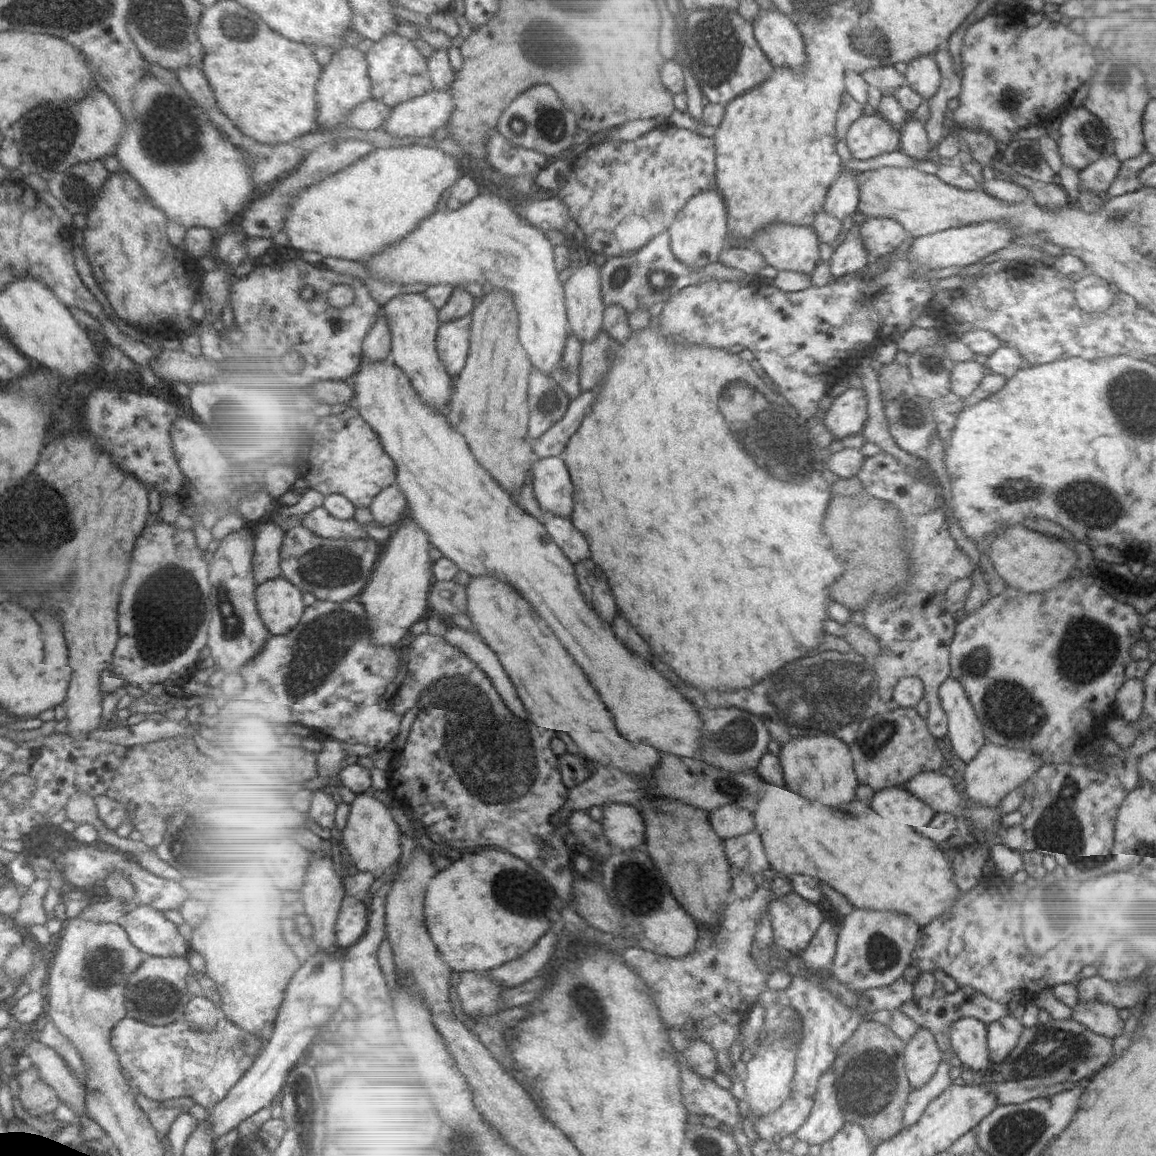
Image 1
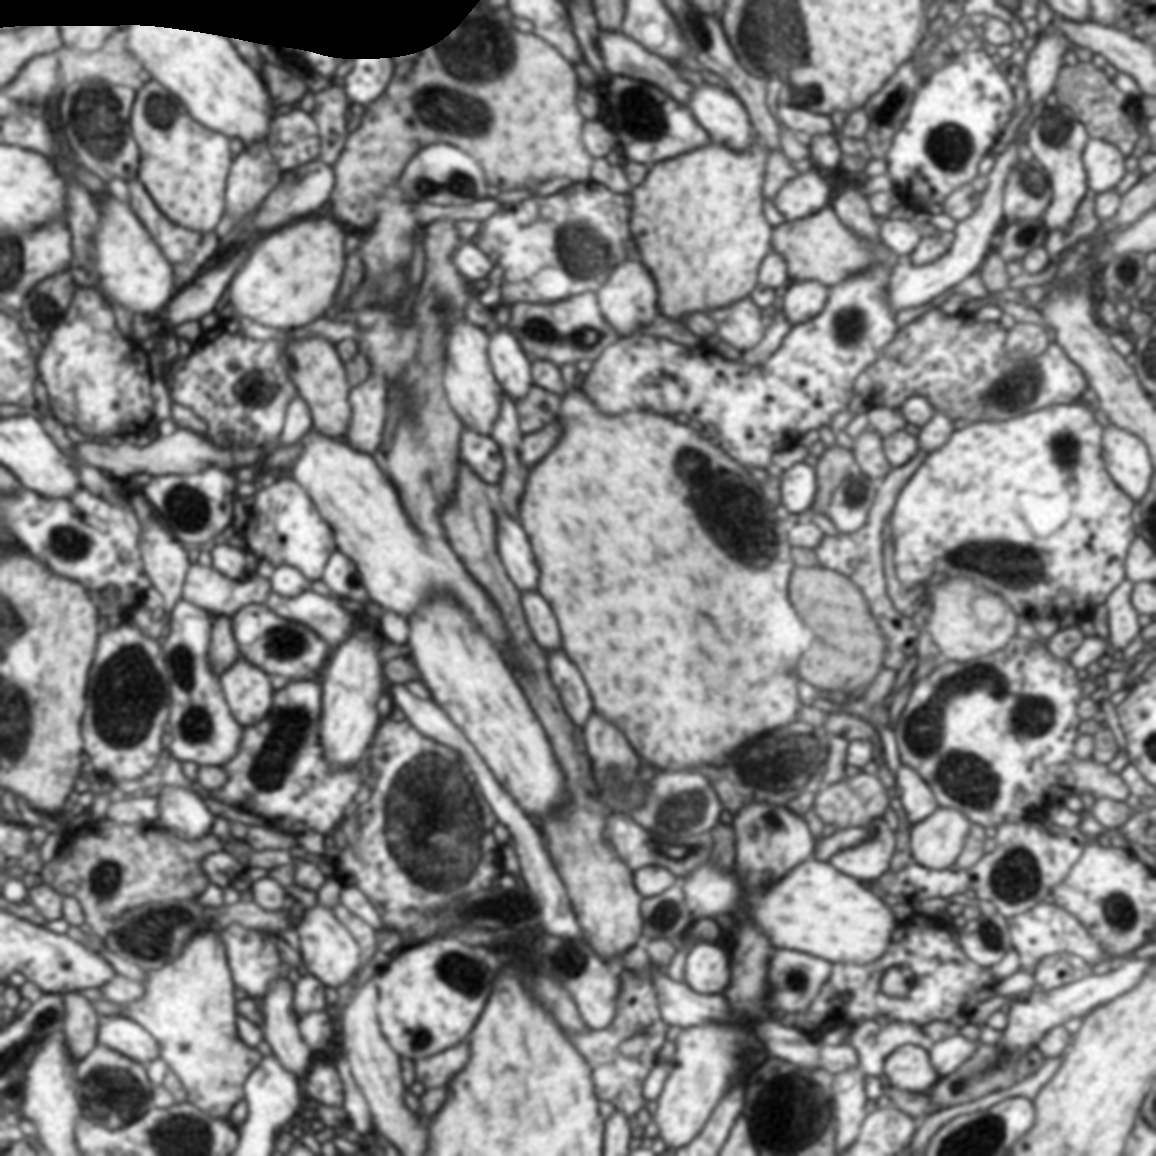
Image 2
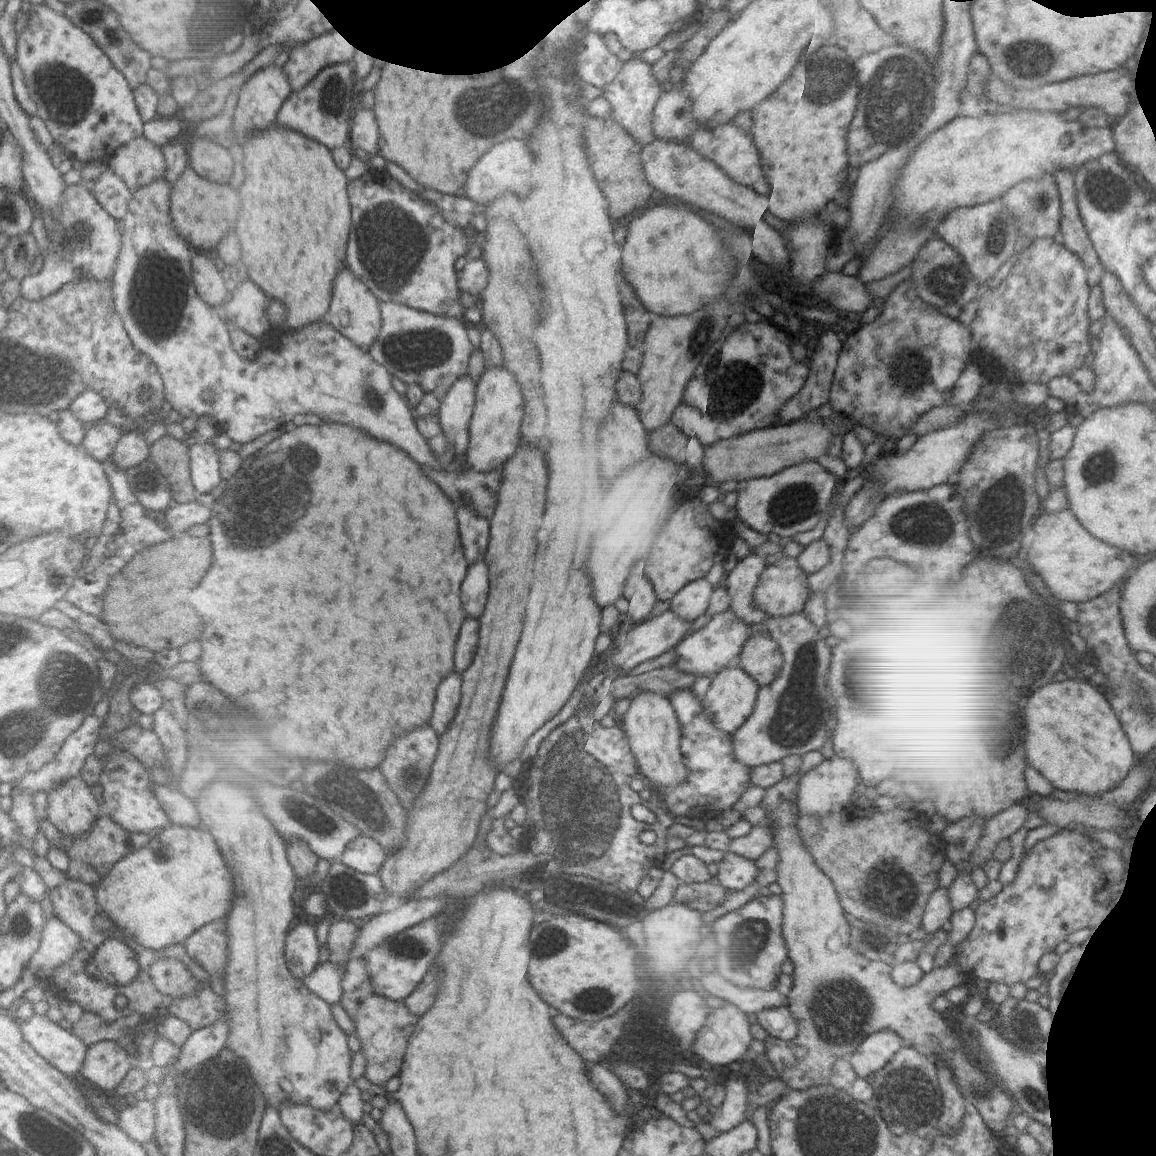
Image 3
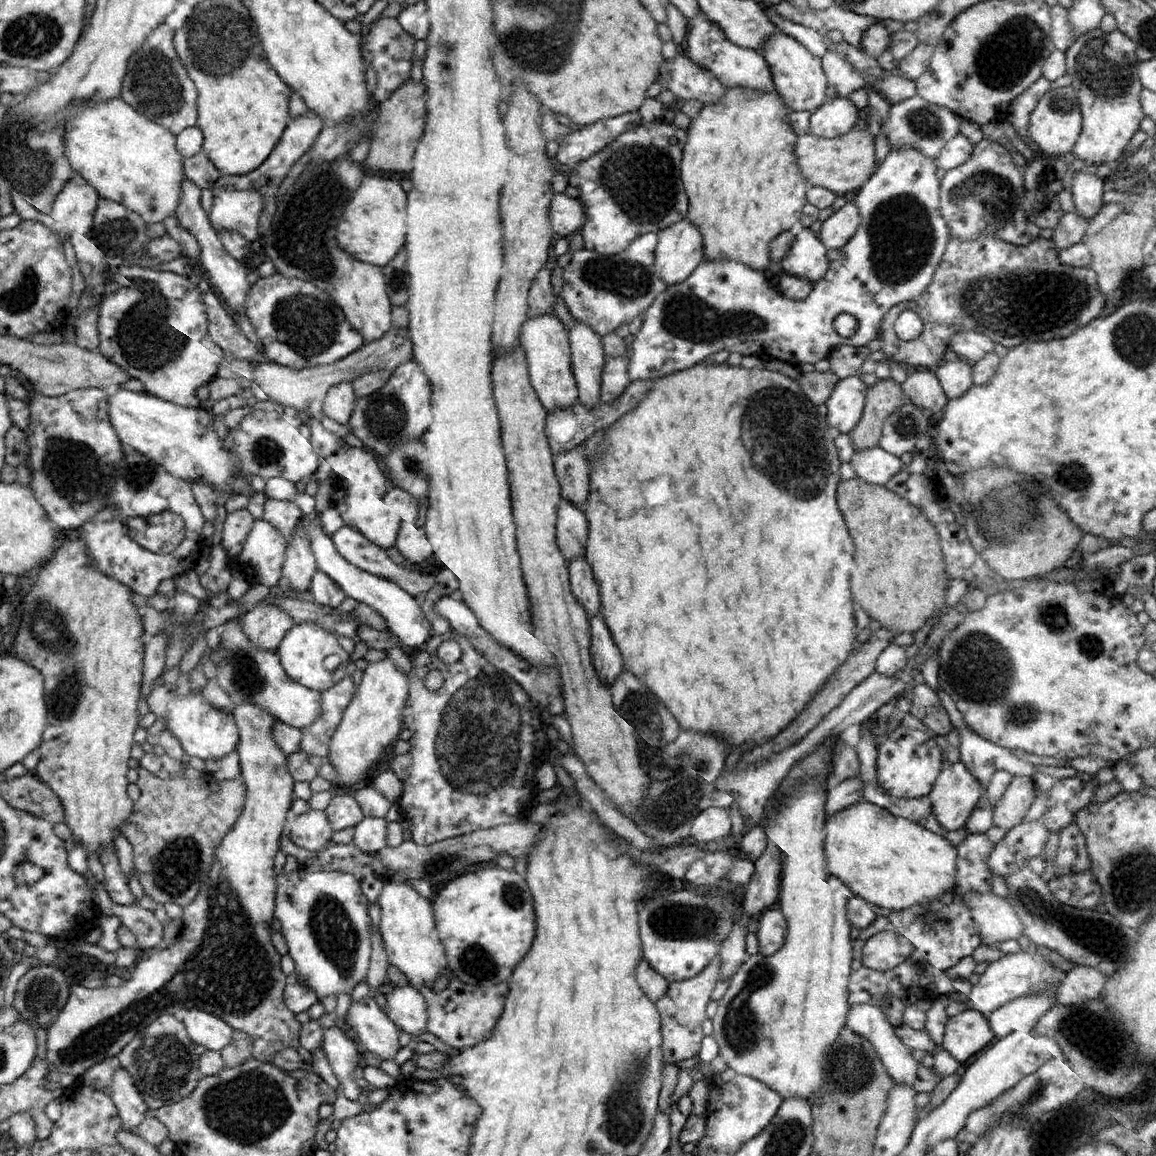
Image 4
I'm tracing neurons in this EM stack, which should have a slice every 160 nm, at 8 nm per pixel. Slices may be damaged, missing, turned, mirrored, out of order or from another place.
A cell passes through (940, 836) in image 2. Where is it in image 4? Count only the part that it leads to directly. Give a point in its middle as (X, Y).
(956, 793)

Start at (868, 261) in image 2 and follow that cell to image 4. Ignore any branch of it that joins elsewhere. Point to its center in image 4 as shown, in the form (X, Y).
(842, 166)

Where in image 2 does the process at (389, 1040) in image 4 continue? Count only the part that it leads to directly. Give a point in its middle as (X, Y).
(291, 1052)

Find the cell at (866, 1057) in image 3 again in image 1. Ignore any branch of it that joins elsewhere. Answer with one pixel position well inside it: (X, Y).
(155, 935)

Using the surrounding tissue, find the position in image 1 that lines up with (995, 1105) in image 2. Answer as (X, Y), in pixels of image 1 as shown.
(1053, 1091)

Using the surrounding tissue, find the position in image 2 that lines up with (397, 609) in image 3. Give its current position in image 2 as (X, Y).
(619, 614)

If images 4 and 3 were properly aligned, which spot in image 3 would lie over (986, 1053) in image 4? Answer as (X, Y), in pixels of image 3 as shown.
(80, 1088)

